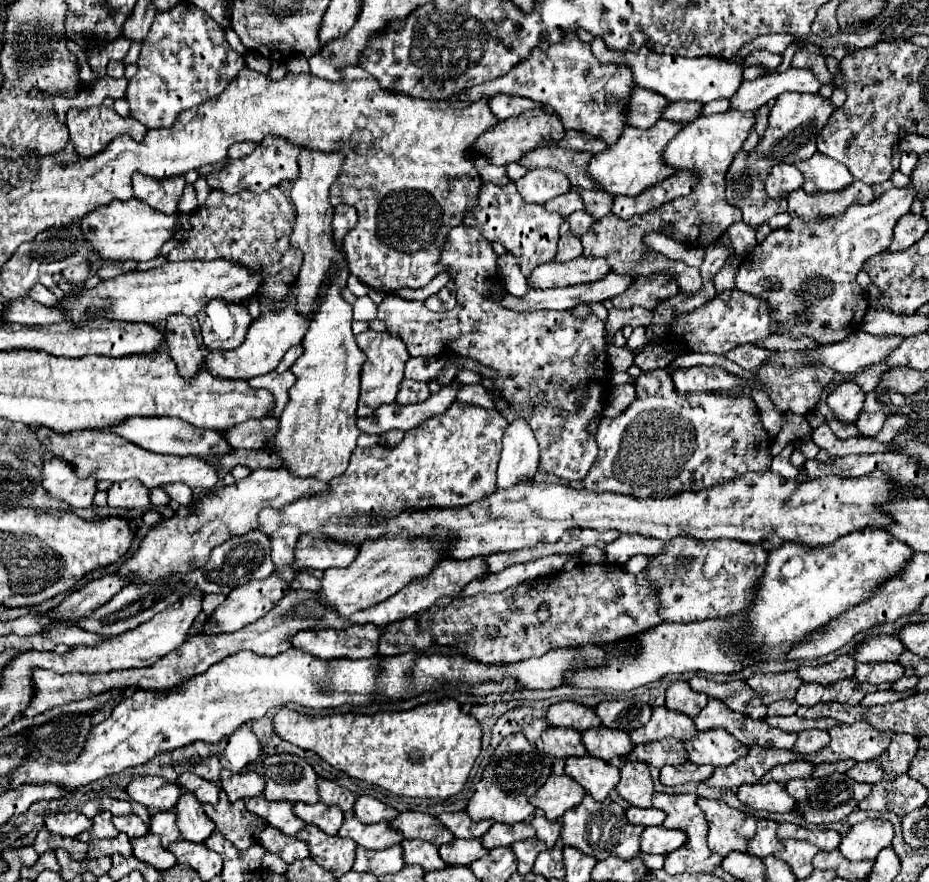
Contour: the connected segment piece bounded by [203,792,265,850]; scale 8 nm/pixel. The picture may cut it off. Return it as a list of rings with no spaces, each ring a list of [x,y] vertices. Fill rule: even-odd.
[[[219,794],[219,802],[213,804],[203,804],[203,812],[215,822],[217,832],[221,832],[237,850],[247,850],[253,846],[253,842],[259,842],[259,834],[265,828],[265,820],[259,818],[257,826],[257,816],[251,814],[243,800],[229,802],[227,794]]]

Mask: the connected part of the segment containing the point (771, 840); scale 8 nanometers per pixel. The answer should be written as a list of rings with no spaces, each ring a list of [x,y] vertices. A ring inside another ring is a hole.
[[[757,820],[757,834],[749,842],[747,852],[757,856],[757,858],[767,858],[771,854],[781,852],[783,844],[777,840],[775,830],[777,830],[777,822],[773,822],[773,820]]]

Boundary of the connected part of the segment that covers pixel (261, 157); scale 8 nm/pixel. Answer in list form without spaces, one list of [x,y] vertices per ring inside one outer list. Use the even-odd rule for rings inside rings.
[[[269,136],[269,138],[263,138],[263,142],[249,156],[231,160],[229,166],[221,168],[219,172],[207,174],[205,180],[213,190],[219,190],[225,194],[241,194],[243,190],[261,194],[261,192],[277,186],[281,180],[295,180],[297,178],[297,174],[299,174],[297,156],[299,156],[299,152],[301,152],[299,146],[293,146],[293,144],[285,142],[283,138],[271,138]]]

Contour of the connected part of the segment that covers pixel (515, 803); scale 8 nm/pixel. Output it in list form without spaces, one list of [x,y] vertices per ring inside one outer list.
[[[511,734],[509,738],[503,738],[497,750],[493,752],[491,762],[485,766],[485,772],[481,780],[477,782],[477,790],[473,798],[467,804],[467,814],[473,822],[481,820],[493,820],[503,824],[517,824],[527,820],[535,806],[529,804],[529,798],[545,784],[545,778],[551,774],[551,758],[547,754],[537,752],[535,746],[529,746],[525,742],[525,736]]]

